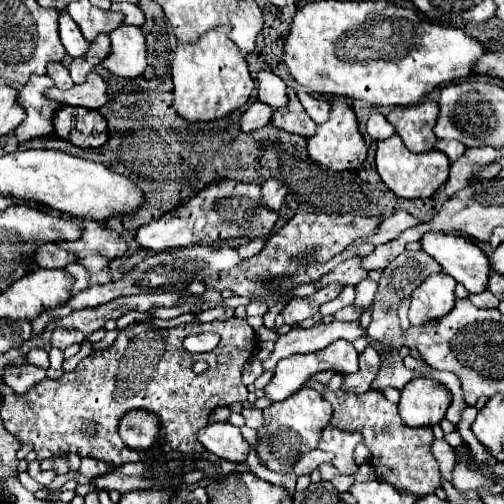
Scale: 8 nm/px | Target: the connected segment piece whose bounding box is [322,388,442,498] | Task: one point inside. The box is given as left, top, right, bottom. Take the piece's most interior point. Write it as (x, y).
(400, 455)

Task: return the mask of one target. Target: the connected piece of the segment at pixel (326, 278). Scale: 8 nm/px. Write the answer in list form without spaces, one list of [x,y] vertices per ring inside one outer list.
[[[354,256],[348,260],[342,260],[340,266],[336,266],[332,272],[320,276],[316,282],[312,282],[316,288],[326,288],[330,284],[340,284],[340,286],[356,286],[358,282],[362,282],[368,272],[362,268],[360,264],[362,256]]]

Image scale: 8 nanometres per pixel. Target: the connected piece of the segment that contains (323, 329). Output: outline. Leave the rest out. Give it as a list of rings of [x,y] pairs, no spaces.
[[[330,322],[330,324],[316,324],[308,330],[292,328],[290,332],[276,340],[272,354],[262,362],[264,370],[274,370],[278,360],[288,358],[292,354],[308,354],[316,350],[324,350],[338,338],[352,342],[354,338],[362,336],[362,328],[358,322]]]

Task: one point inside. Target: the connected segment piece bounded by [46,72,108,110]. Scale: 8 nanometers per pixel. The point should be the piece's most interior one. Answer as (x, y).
(92, 94)

